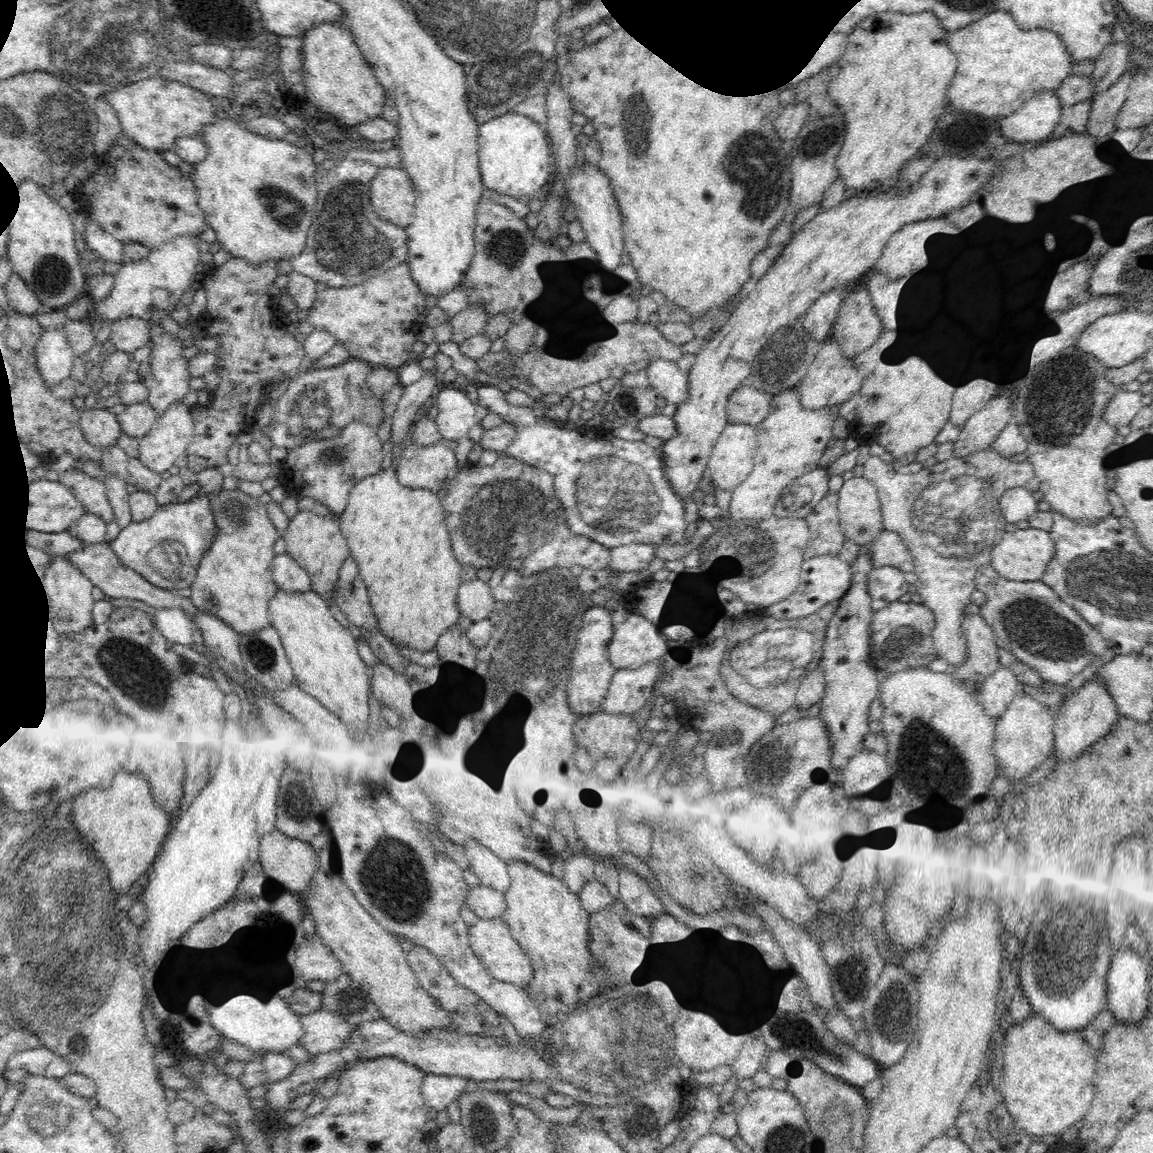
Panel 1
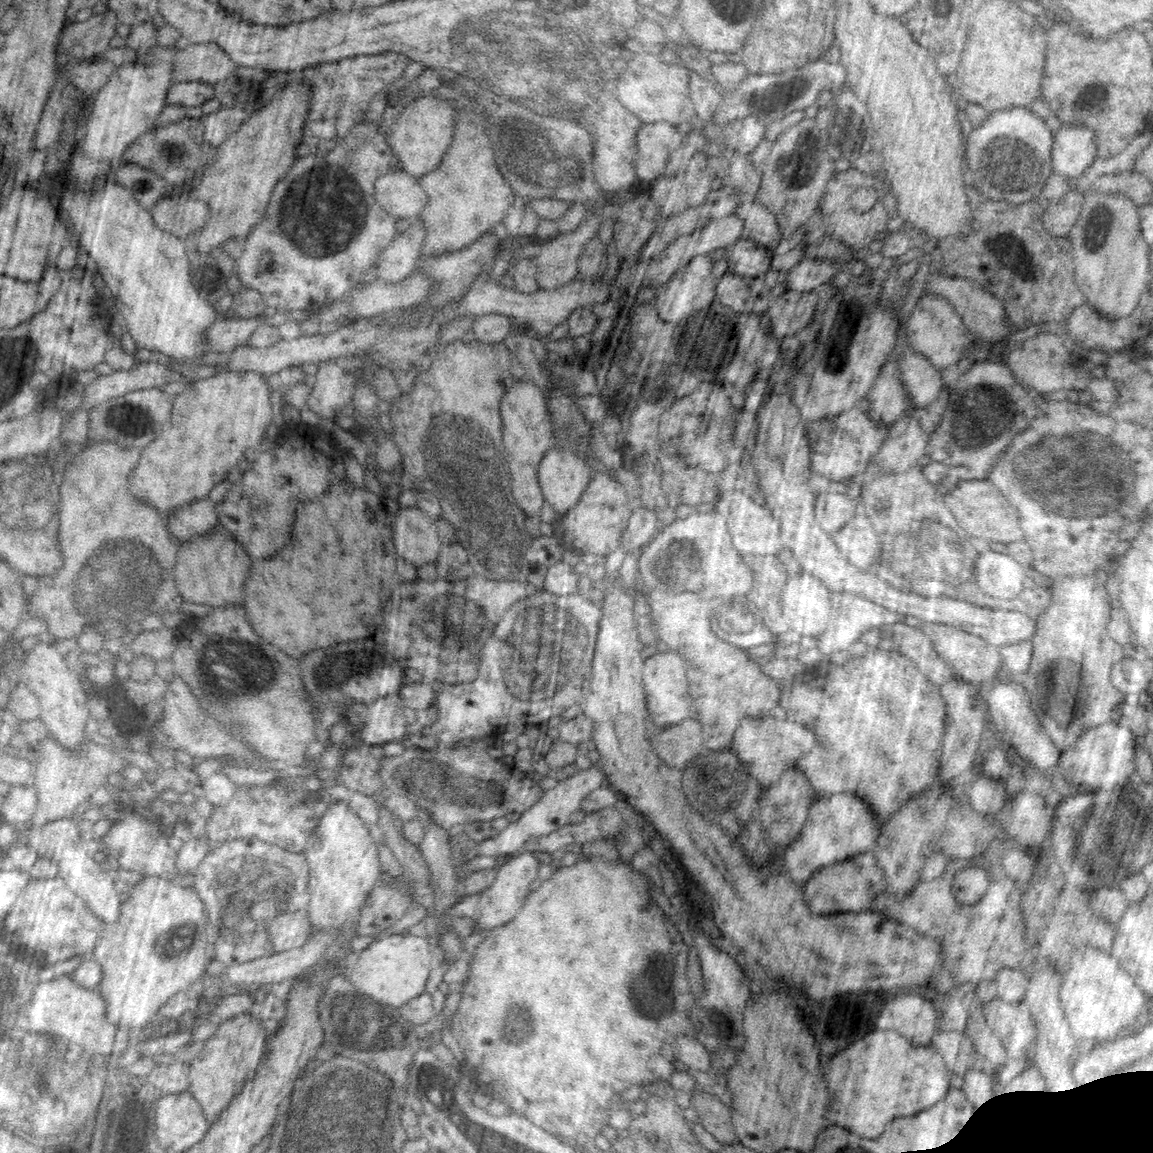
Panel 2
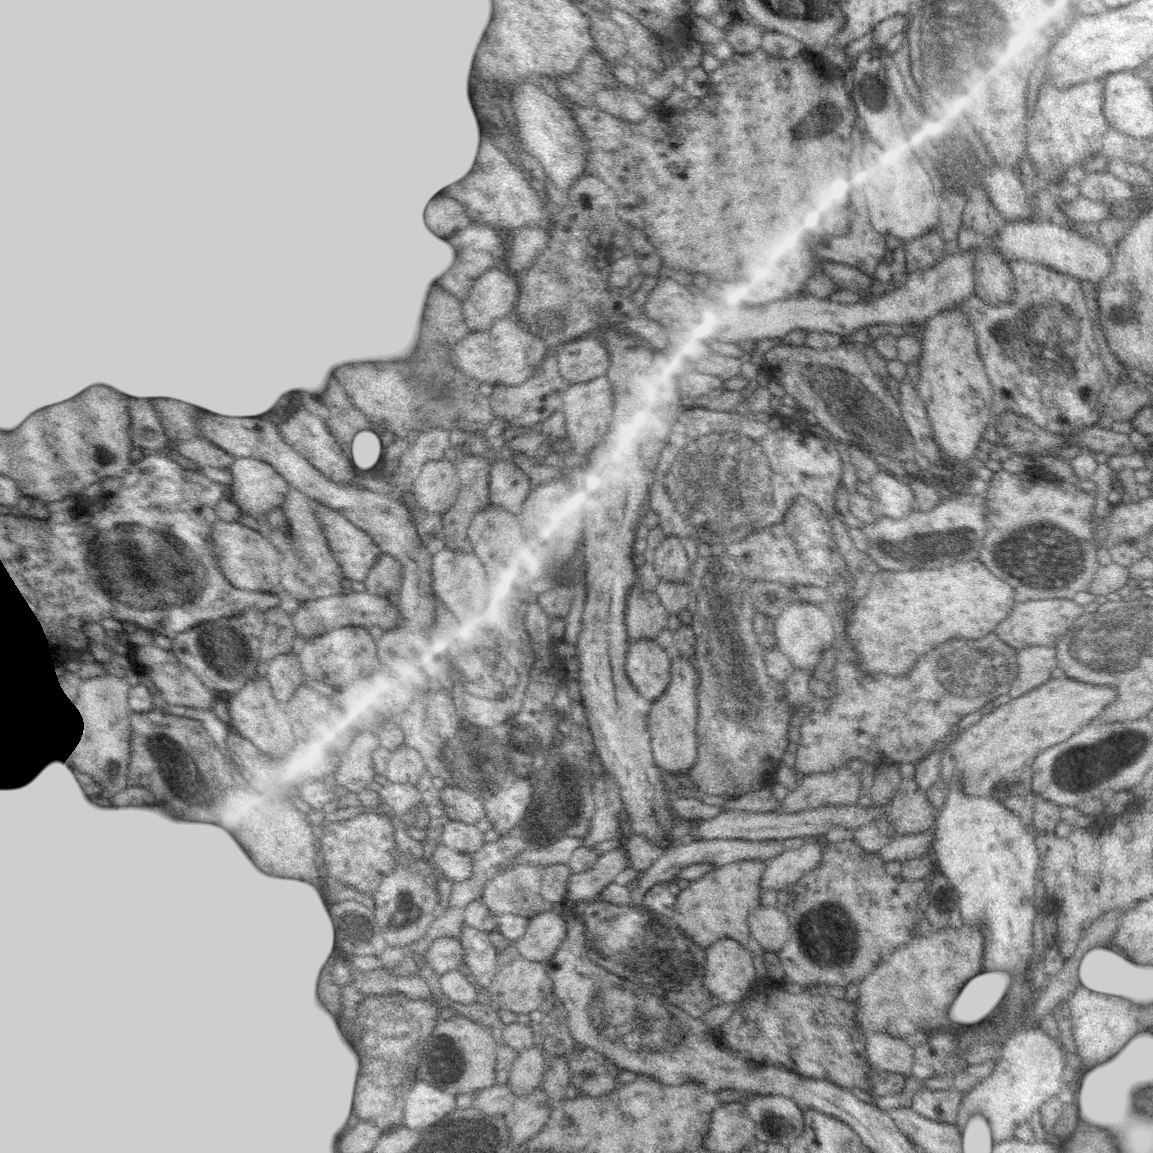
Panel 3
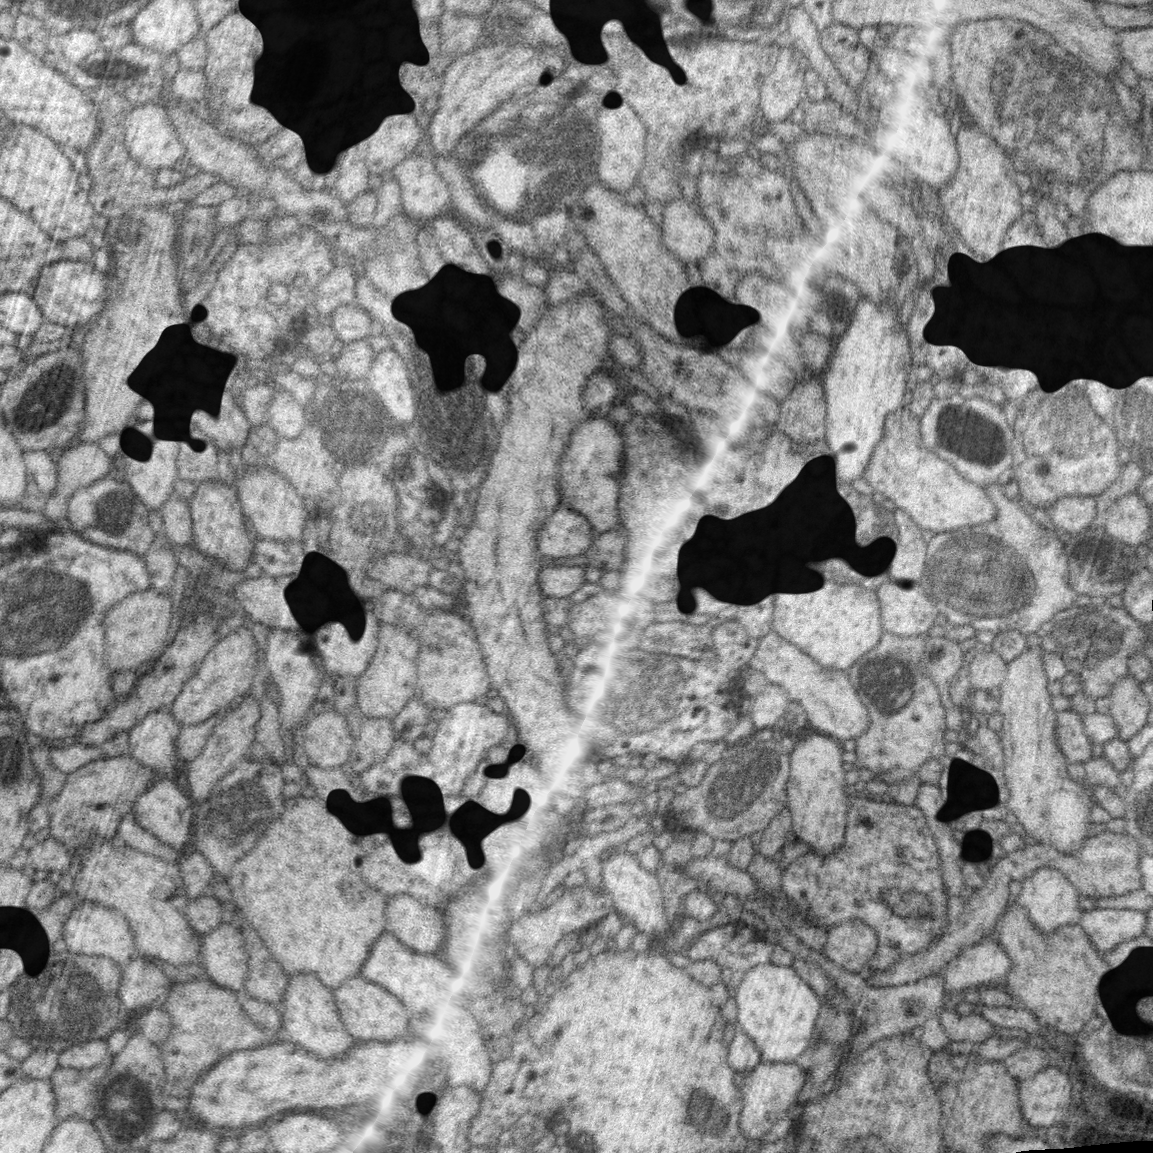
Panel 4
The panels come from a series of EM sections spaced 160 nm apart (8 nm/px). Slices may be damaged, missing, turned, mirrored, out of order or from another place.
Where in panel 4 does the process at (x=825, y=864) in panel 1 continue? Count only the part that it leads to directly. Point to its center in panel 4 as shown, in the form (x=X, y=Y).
(x=340, y=287)

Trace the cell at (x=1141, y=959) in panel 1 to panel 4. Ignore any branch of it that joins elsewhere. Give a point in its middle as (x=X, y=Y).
(x=16, y=312)

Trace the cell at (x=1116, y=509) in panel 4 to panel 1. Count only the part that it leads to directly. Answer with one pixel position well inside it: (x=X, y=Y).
(x=48, y=507)

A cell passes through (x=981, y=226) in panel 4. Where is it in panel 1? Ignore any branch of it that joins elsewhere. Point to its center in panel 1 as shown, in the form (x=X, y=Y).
(x=127, y=825)

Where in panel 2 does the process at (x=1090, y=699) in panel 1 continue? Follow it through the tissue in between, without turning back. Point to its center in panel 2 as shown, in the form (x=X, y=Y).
(x=981, y=314)

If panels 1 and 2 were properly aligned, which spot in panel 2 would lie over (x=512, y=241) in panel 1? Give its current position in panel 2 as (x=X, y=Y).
(x=407, y=887)

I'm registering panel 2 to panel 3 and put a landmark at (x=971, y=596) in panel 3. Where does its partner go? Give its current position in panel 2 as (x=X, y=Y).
(x=286, y=626)

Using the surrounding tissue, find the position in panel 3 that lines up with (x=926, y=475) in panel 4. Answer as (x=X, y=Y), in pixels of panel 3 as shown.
(x=1053, y=725)

